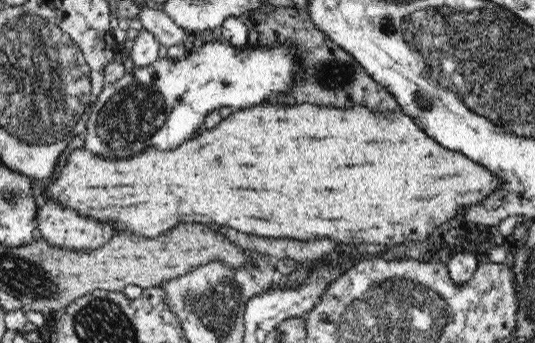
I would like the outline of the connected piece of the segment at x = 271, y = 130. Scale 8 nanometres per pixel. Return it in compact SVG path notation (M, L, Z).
M260 104L255 107L234 110L233 113L220 120L215 127L205 129L202 133L192 136L190 140L183 142L178 148L160 150L148 147L138 154L132 158L124 158L124 160L108 160L104 156L96 156L96 154L88 152L86 148L74 148L62 174L44 188L43 195L46 194L46 198L60 202L66 208L76 210L82 217L92 218L98 222L114 222L114 235L132 232L137 236L156 238L172 232L172 228L180 222L200 222L200 224L230 226L239 232L270 238L295 238L296 240L308 240L308 238L314 237L331 238L349 247L353 244L358 245L358 242L398 245L401 242L410 244L411 241L417 247L422 247L435 228L441 227L445 222L454 218L458 210L462 210L468 204L476 204L476 202L484 200L484 196L488 196L492 190L496 190L500 186L498 178L480 166L480 163L475 163L460 152L440 147L434 139L428 137L424 131L420 131L418 125L414 123L414 119L404 115L400 108L396 111L372 112L368 108L338 110L338 108L324 108L324 106L314 106L314 104Z

